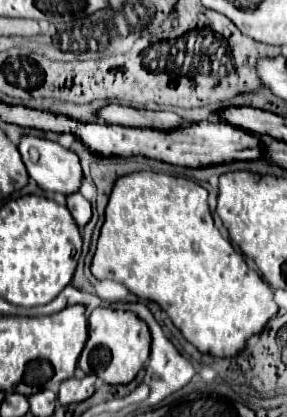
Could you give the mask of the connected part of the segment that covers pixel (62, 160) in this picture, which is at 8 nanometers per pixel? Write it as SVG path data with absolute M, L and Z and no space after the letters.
M24 135L18 149L20 149L24 165L28 169L28 175L38 183L38 187L42 191L72 195L80 189L82 167L80 167L80 157L74 151L70 151L70 149L50 141L50 139L42 139L42 137L34 137L34 135Z

